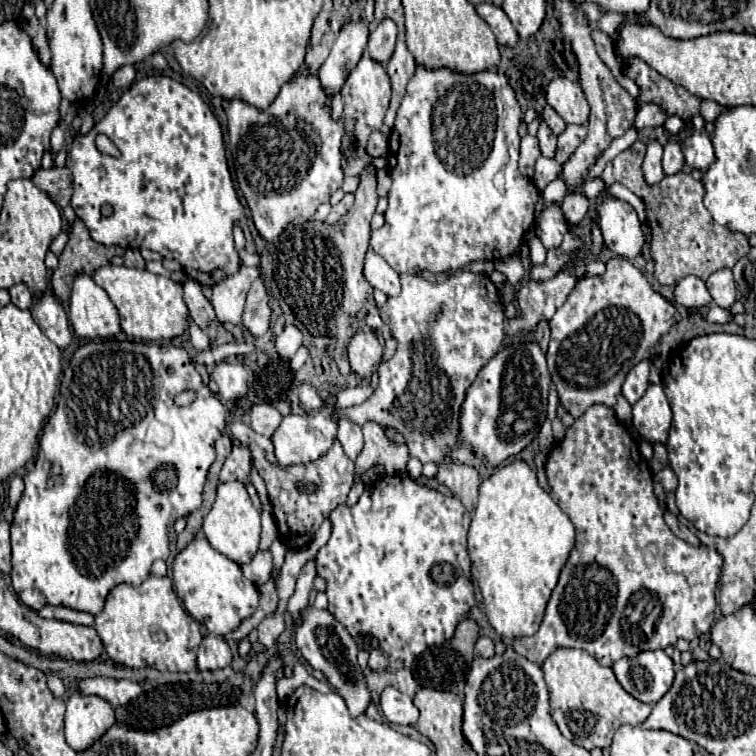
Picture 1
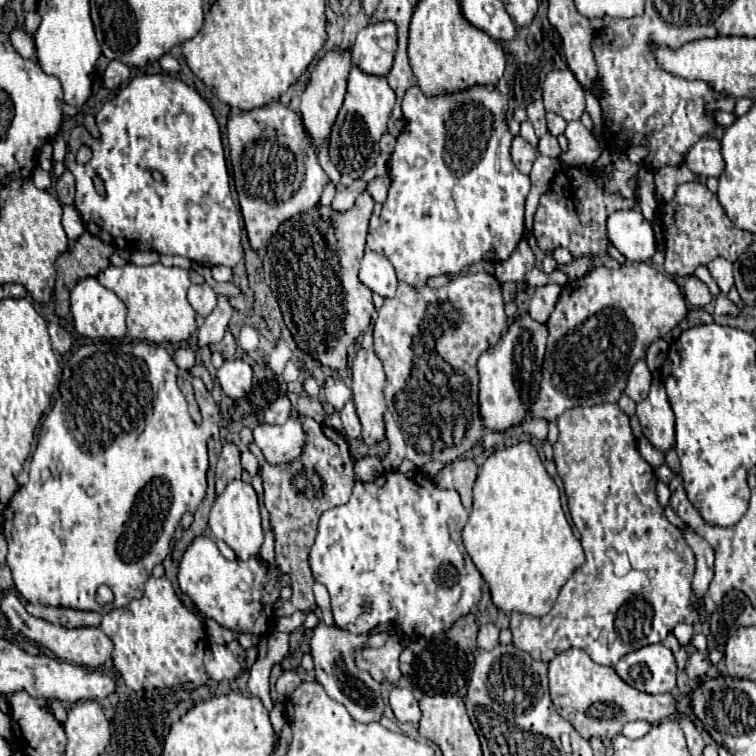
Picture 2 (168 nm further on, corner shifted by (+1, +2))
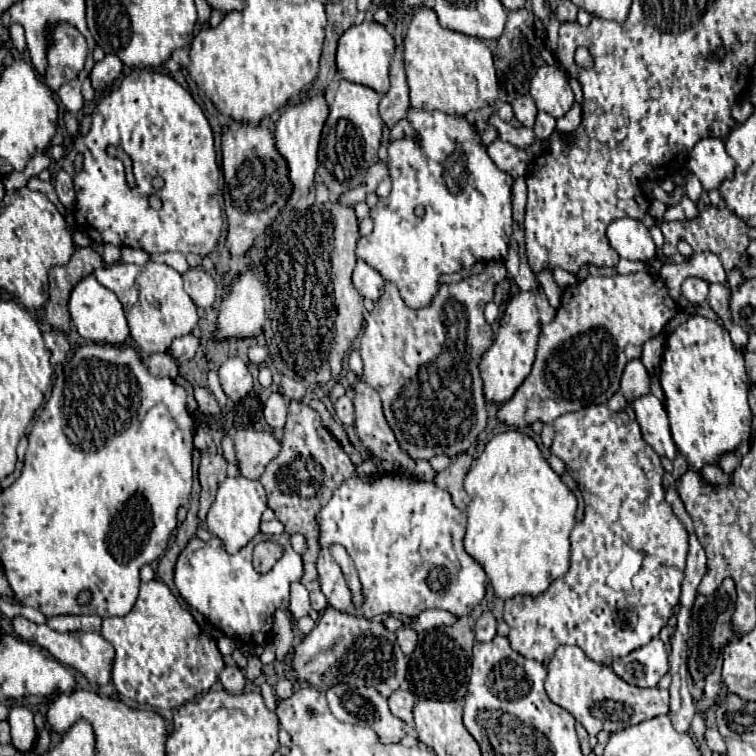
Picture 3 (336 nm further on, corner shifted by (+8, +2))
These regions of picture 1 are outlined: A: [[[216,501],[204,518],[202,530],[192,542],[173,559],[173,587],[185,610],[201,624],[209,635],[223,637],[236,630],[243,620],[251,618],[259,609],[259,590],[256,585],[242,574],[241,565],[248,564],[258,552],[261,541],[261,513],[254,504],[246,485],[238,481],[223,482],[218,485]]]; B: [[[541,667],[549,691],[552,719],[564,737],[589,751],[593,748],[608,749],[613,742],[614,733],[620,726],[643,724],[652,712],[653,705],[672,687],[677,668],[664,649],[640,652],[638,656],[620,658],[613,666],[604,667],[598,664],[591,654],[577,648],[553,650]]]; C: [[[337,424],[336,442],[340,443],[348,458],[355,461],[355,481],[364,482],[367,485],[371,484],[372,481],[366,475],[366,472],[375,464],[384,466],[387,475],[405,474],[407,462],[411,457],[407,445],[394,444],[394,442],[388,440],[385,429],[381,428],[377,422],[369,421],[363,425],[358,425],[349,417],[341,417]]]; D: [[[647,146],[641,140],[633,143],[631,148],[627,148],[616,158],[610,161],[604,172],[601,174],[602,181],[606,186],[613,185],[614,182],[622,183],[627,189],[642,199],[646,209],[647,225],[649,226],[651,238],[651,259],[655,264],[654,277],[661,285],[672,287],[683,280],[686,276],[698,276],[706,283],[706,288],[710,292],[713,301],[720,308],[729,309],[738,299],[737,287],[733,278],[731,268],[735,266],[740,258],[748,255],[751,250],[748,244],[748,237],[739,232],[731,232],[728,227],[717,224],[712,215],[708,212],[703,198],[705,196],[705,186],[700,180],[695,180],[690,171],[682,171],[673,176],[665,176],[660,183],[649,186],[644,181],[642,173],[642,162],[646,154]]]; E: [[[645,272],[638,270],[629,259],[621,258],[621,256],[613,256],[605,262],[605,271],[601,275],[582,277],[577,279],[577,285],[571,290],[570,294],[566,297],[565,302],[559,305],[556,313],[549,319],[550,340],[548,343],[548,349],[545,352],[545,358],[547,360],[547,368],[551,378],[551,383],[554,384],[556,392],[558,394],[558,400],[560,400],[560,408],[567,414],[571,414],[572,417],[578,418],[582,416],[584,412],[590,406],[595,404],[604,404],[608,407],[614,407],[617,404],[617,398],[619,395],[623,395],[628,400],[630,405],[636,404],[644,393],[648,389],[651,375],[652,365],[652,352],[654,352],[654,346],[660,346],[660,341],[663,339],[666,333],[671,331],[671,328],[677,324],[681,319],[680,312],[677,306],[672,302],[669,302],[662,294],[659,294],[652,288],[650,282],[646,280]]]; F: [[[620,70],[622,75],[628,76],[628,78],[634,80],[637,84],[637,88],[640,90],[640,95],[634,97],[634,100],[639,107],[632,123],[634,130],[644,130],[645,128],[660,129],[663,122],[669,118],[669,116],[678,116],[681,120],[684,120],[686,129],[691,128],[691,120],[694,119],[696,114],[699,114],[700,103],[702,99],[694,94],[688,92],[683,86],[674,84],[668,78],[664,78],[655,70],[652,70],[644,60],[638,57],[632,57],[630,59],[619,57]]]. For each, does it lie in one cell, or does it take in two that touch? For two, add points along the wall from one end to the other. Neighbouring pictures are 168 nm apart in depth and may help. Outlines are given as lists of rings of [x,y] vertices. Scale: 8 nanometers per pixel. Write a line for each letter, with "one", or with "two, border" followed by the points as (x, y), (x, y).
A: two, border (201, 535), (216, 550), (240, 565)
B: two, border (611, 667), (617, 681), (631, 695), (652, 705)
C: two, border (361, 425), (363, 445), (355, 461)
D: two, border (730, 269), (728, 267), (716, 269), (705, 281)
E: two, border (651, 360), (648, 358), (642, 359), (625, 376), (621, 385), (621, 394)
F: two, border (639, 107), (643, 103), (653, 102), (659, 105), (668, 117)

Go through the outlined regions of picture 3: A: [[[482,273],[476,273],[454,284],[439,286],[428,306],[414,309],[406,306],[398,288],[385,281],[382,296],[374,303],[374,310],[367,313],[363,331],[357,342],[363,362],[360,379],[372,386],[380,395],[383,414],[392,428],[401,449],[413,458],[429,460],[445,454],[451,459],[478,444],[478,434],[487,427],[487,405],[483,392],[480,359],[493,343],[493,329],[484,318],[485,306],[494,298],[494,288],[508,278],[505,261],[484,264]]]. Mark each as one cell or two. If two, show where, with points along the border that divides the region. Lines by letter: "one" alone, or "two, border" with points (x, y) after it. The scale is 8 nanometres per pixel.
A: one

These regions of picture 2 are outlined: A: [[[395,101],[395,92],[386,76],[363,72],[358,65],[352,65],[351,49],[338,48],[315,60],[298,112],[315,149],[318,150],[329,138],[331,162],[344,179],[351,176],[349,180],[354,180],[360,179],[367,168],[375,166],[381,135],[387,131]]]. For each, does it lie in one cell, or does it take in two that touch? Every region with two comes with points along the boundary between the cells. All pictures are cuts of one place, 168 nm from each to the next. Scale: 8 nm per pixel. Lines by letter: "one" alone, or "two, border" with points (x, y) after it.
A: two, border (352, 65), (347, 75), (343, 100), (331, 126), (329, 137)

